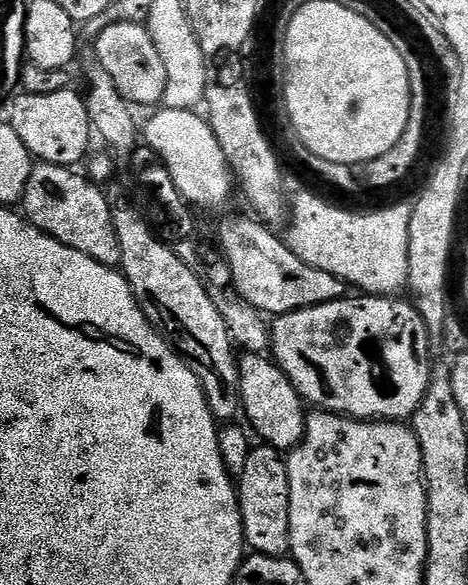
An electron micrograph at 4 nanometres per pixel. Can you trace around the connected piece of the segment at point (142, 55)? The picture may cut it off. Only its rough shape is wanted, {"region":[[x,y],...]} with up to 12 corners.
{"region":[[145,24],[106,25],[97,64],[131,106],[166,96],[164,59]]}

